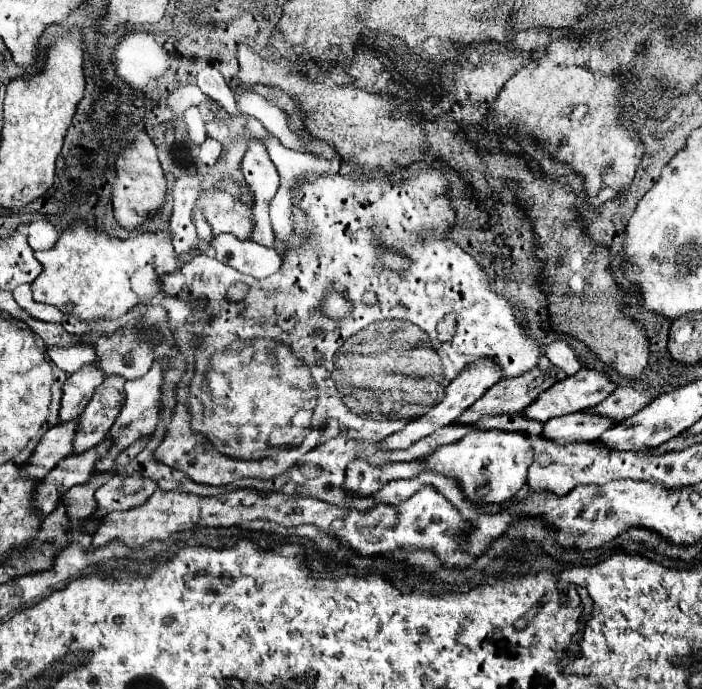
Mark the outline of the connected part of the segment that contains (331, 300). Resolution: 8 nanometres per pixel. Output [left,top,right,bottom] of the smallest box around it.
[321,291,353,319]

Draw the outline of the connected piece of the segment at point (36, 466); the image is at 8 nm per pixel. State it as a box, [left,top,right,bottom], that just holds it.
[23,419,77,479]

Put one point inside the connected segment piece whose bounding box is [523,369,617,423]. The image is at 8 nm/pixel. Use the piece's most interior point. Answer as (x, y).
(588, 388)

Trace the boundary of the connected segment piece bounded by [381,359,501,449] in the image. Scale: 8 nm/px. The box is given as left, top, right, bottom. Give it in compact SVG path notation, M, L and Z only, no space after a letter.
M477 359L477 363L471 363L469 367L463 367L463 371L447 385L445 389L445 397L441 403L435 403L425 415L409 421L403 431L393 433L391 437L387 437L383 441L383 449L407 449L411 443L419 441L425 435L431 435L433 431L437 431L443 425L449 425L457 419L457 415L461 415L461 411L465 411L467 407L471 407L489 387L493 387L493 383L497 383L501 379L501 367L497 367L497 363L493 363L493 359Z

